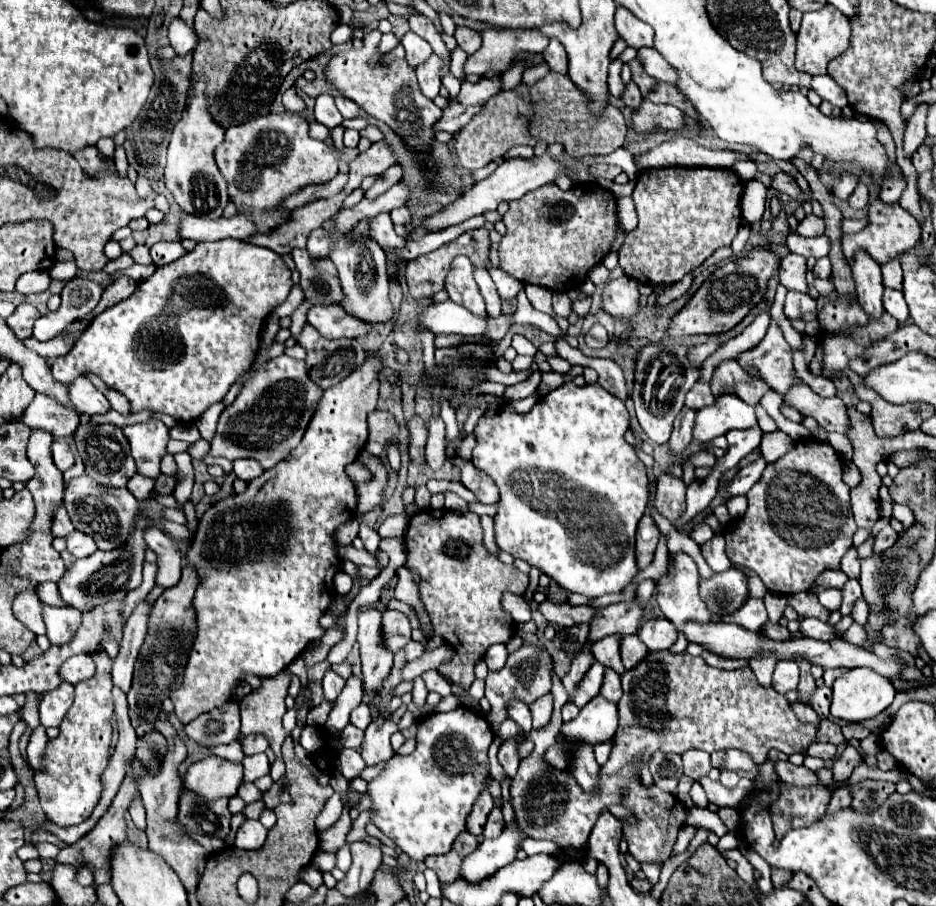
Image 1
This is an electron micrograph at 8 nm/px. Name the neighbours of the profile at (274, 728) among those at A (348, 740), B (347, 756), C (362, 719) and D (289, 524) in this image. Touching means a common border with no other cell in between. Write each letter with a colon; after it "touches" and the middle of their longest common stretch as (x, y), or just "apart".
A: apart
B: apart
C: apart
D: touches (275, 675)

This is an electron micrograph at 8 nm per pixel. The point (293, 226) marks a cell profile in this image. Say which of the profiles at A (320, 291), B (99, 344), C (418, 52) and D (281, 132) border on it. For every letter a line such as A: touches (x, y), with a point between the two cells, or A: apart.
A: touches (296, 247)
B: touches (264, 247)
C: apart
D: touches (276, 225)

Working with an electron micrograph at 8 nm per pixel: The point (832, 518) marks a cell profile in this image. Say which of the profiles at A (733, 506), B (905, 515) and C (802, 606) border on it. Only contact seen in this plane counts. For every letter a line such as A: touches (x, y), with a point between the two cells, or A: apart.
A: touches (745, 510)
B: apart
C: touches (797, 592)

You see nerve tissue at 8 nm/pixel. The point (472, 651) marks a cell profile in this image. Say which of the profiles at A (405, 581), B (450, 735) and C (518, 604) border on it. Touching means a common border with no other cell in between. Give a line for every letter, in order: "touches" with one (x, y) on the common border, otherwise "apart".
A: touches (424, 610)
B: apart
C: touches (505, 608)

